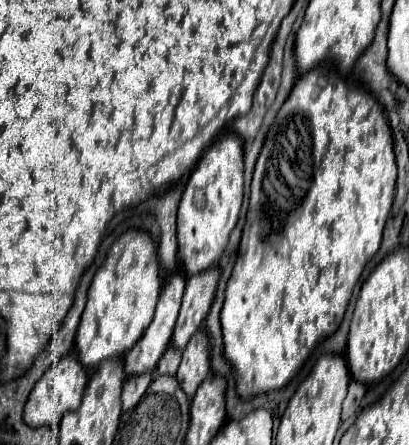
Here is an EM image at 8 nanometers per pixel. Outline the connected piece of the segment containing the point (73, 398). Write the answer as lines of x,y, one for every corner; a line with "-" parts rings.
69,353
63,359
59,359
33,387
25,405
25,423
31,427
57,423
65,411
73,411
75,407
79,407
79,399
83,395
87,379
89,379
89,373
85,367
81,367
75,353

